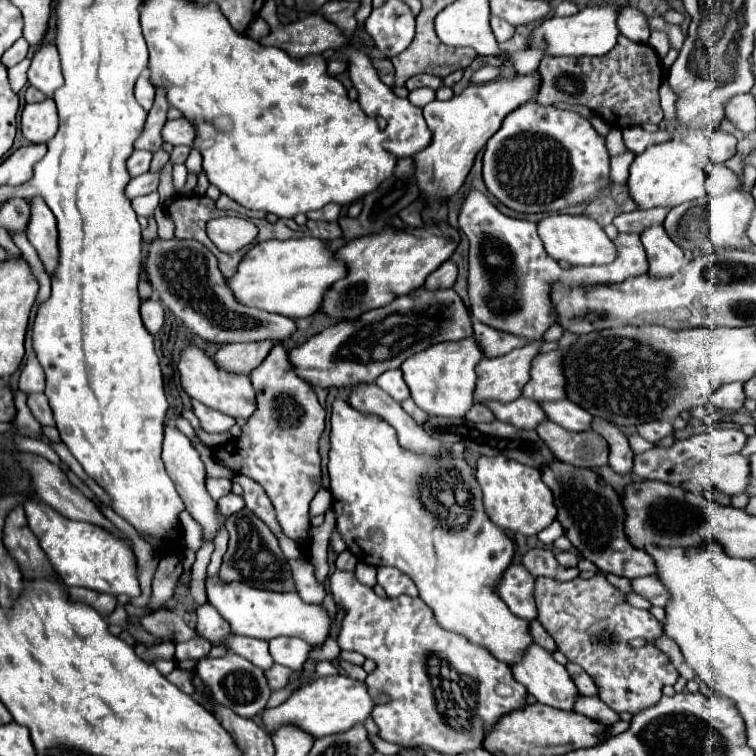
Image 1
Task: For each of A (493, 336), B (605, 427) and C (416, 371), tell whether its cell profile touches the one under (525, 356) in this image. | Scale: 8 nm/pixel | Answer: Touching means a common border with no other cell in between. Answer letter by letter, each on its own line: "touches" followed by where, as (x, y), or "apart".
A: touches (507, 352)
B: apart
C: touches (476, 378)

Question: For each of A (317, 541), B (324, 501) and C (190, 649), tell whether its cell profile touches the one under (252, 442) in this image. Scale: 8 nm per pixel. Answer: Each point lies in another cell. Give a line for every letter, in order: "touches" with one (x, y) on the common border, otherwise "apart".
A: touches (308, 534)
B: touches (311, 500)
C: apart

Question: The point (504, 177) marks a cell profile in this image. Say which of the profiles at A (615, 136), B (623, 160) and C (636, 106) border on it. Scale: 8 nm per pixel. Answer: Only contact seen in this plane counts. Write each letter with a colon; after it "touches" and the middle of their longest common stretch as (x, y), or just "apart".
A: touches (605, 147)
B: touches (609, 171)
C: touches (542, 103)

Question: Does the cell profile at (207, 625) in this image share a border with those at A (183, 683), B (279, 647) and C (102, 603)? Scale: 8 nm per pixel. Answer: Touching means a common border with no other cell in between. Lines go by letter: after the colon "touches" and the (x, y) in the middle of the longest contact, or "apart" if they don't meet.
A: apart
B: apart
C: apart

